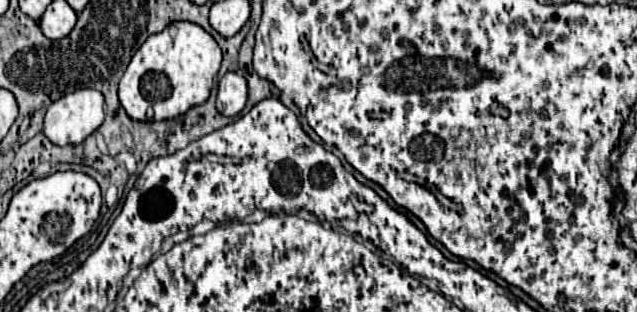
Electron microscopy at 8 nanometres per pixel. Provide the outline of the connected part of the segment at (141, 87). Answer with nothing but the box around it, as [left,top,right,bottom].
[118,21,222,121]

